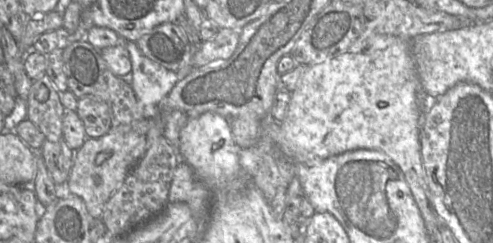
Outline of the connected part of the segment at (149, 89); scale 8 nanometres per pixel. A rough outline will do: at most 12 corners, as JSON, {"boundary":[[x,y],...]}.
{"boundary":[[136,42],[129,52],[131,85],[145,118],[160,106],[179,75],[145,57]]}

